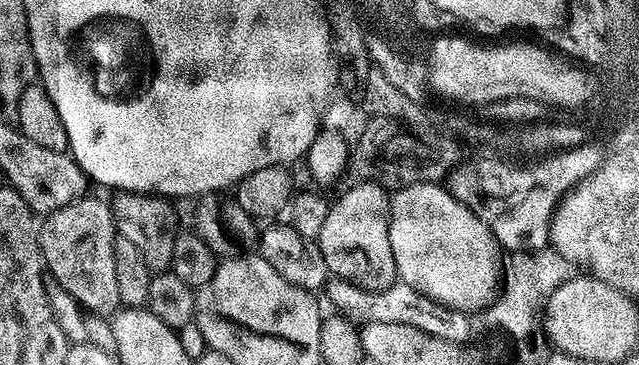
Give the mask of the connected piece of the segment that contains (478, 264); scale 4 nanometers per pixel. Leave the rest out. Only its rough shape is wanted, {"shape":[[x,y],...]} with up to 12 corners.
{"shape":[[445,187],[390,196],[398,280],[467,314],[504,279],[494,235]]}

